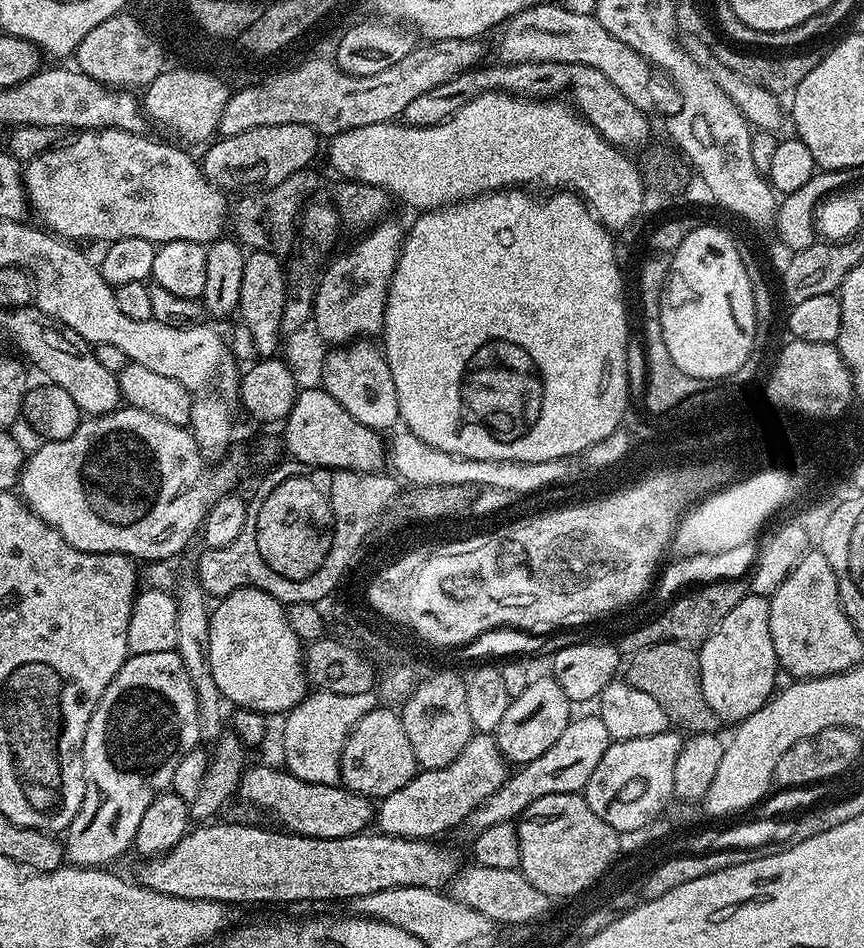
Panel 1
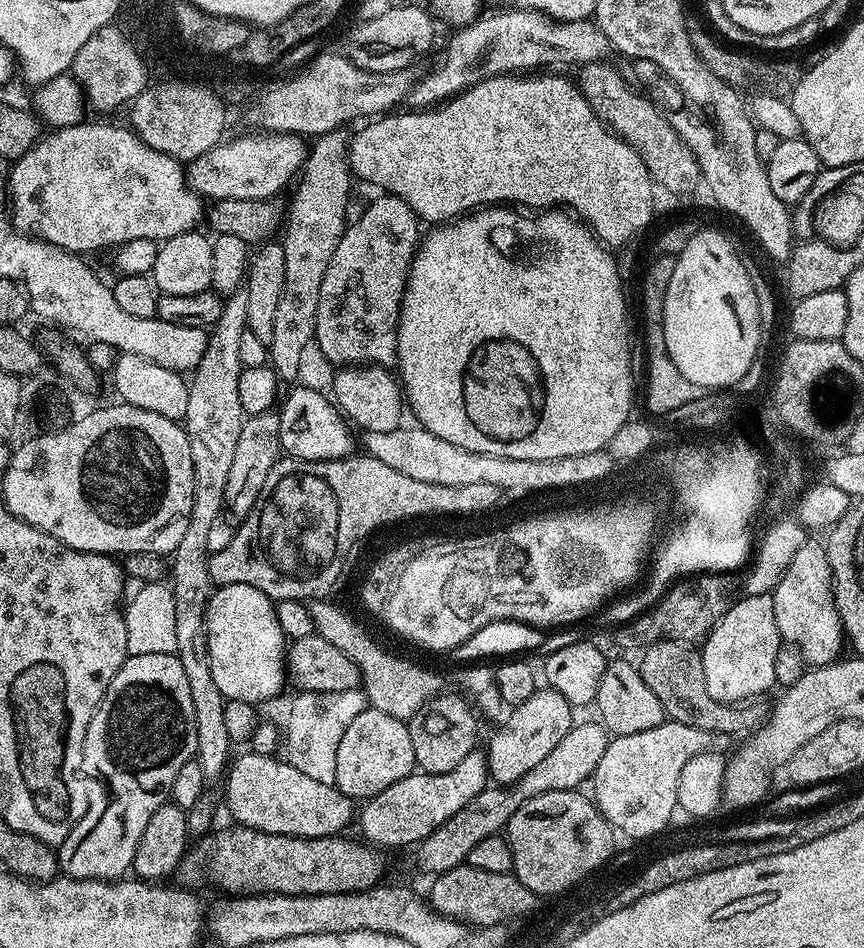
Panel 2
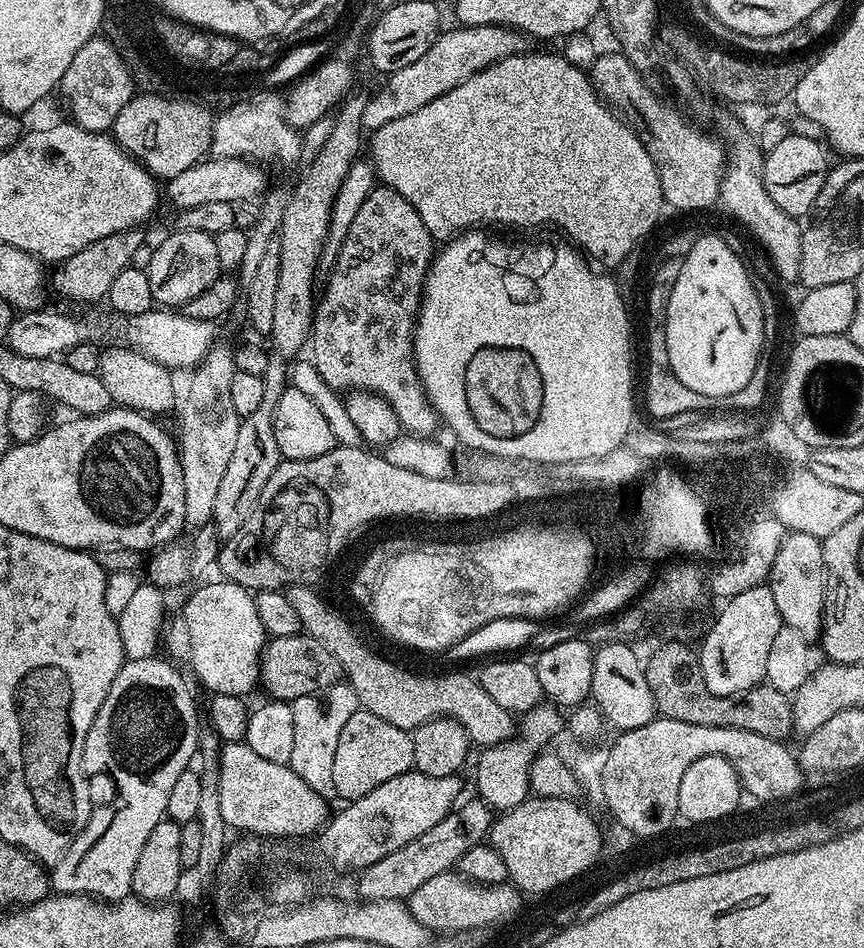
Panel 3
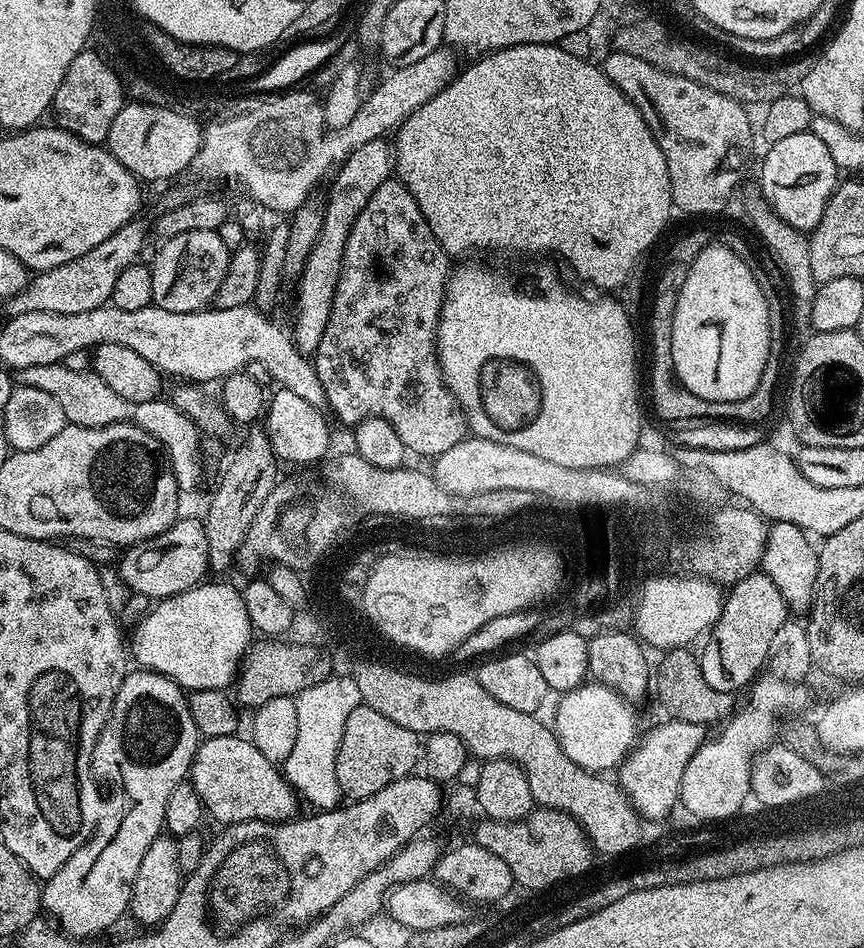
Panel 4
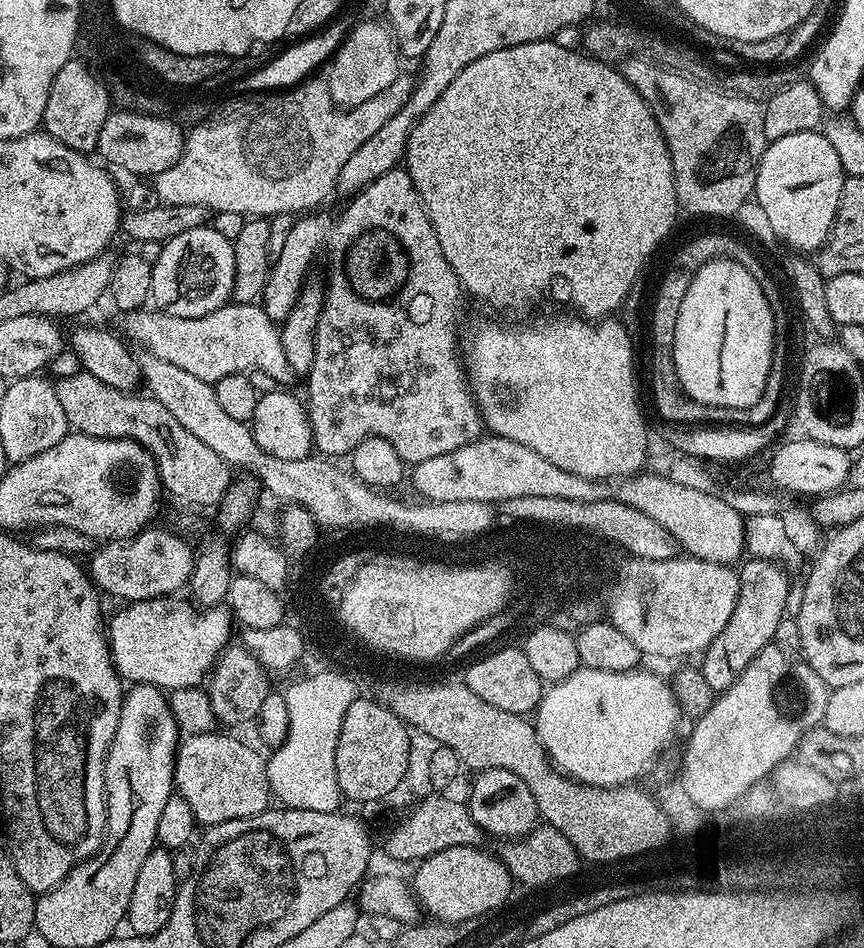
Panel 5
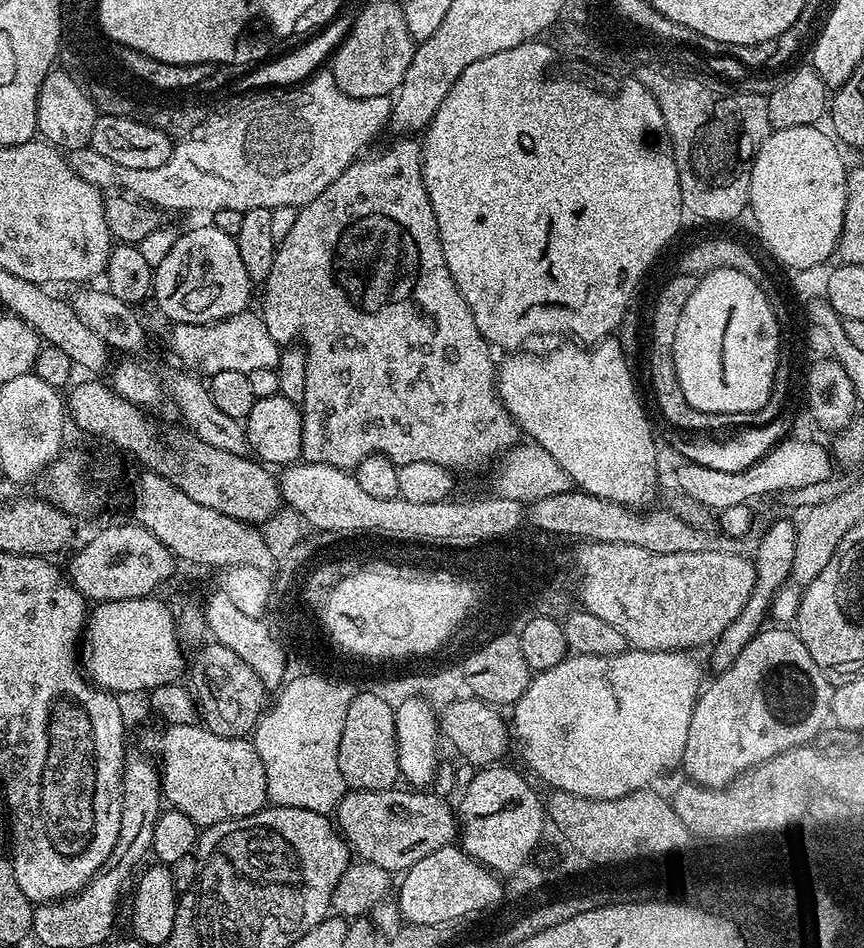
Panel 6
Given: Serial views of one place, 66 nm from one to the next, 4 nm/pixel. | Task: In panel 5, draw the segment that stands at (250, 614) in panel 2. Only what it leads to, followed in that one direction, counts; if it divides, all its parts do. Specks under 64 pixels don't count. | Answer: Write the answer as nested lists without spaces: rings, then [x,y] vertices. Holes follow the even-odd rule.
[[[159,596],[153,600],[133,600],[113,620],[111,617],[106,628],[108,649],[112,651],[112,664],[117,674],[125,681],[132,680],[128,682],[133,685],[154,684],[161,690],[195,688],[205,683],[217,658],[229,647],[228,635],[234,629],[234,617],[227,607],[201,607],[200,612],[195,612],[196,608],[188,600],[189,605],[176,599],[180,598]]]

